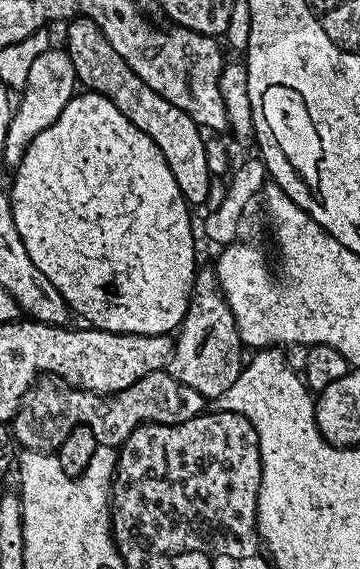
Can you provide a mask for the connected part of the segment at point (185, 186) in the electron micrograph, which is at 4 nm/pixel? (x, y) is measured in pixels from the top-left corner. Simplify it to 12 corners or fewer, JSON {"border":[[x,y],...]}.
{"border":[[93,21],[65,47],[76,81],[159,147],[188,205],[213,173],[199,125],[145,86]]}

